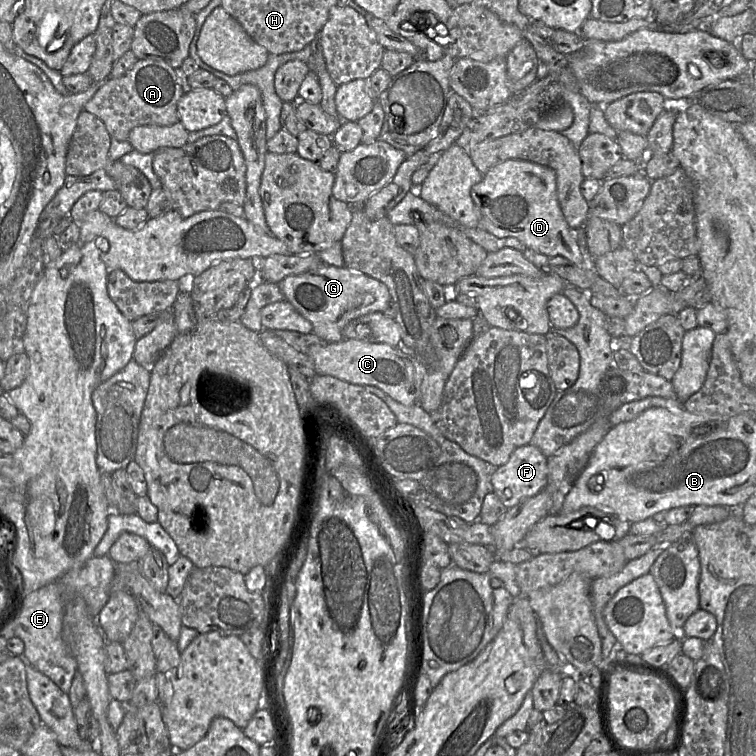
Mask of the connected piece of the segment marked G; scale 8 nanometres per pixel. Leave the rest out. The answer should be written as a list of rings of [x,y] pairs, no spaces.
[[[328,264],[313,272],[287,276],[278,285],[285,299],[312,324],[313,333],[328,343],[342,341],[342,331],[353,319],[384,312],[391,302],[388,287],[381,281],[360,271]]]

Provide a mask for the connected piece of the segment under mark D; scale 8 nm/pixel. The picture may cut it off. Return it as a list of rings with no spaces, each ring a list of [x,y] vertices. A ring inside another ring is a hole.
[[[509,159],[492,167],[471,189],[479,211],[479,227],[491,234],[515,237],[526,248],[549,256],[562,256],[582,269],[593,268],[581,254],[576,240],[577,229],[571,229],[561,210],[556,173],[550,167],[528,160]]]

